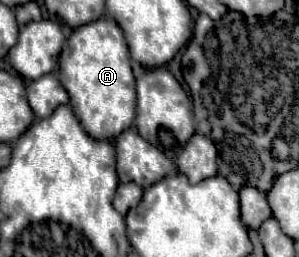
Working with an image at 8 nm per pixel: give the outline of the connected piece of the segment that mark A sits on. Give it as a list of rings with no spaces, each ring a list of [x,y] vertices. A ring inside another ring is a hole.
[[[100,18],[72,32],[60,54],[58,80],[70,94],[74,114],[94,140],[114,140],[120,132],[132,126],[136,110],[136,84],[124,34],[114,20]]]

